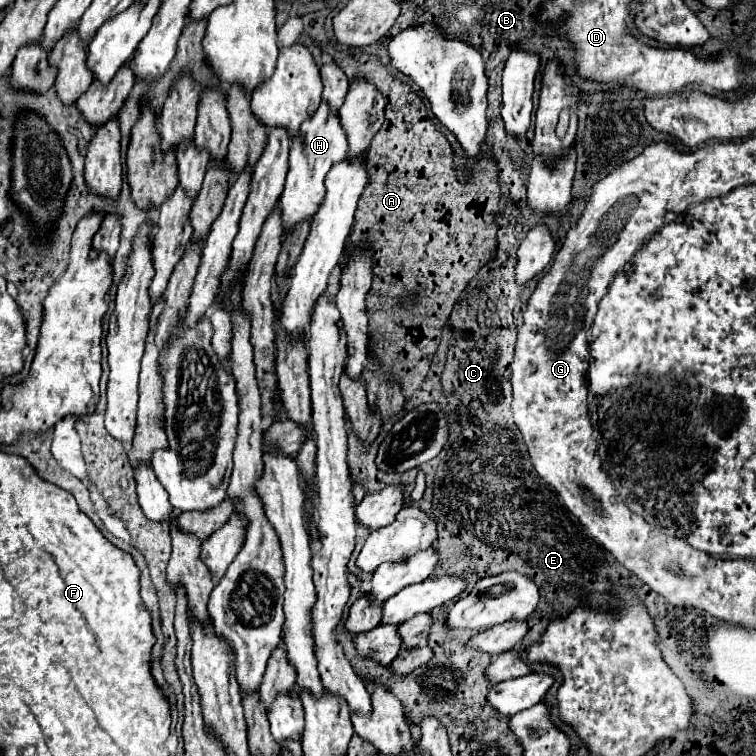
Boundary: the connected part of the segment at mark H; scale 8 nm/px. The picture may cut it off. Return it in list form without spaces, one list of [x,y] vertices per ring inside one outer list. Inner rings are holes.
[[[321,101],[319,109],[313,113],[311,121],[303,123],[299,137],[291,143],[289,151],[289,173],[285,181],[285,191],[281,193],[281,207],[283,207],[283,225],[289,233],[295,225],[303,221],[311,221],[317,213],[323,197],[325,197],[325,175],[329,173],[331,165],[341,161],[347,155],[347,135],[343,133],[343,125],[337,113],[331,113],[327,101]]]

